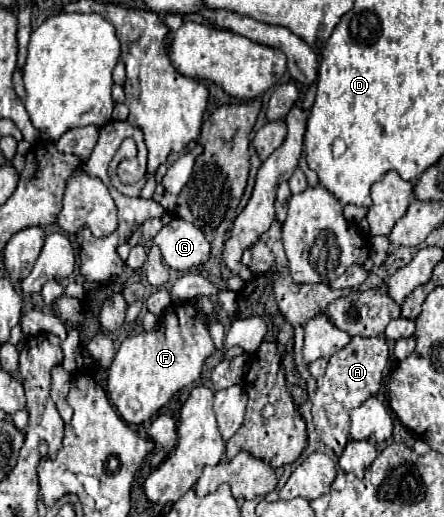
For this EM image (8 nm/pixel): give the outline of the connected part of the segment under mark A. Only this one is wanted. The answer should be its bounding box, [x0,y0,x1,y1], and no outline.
[313,337,389,457]

